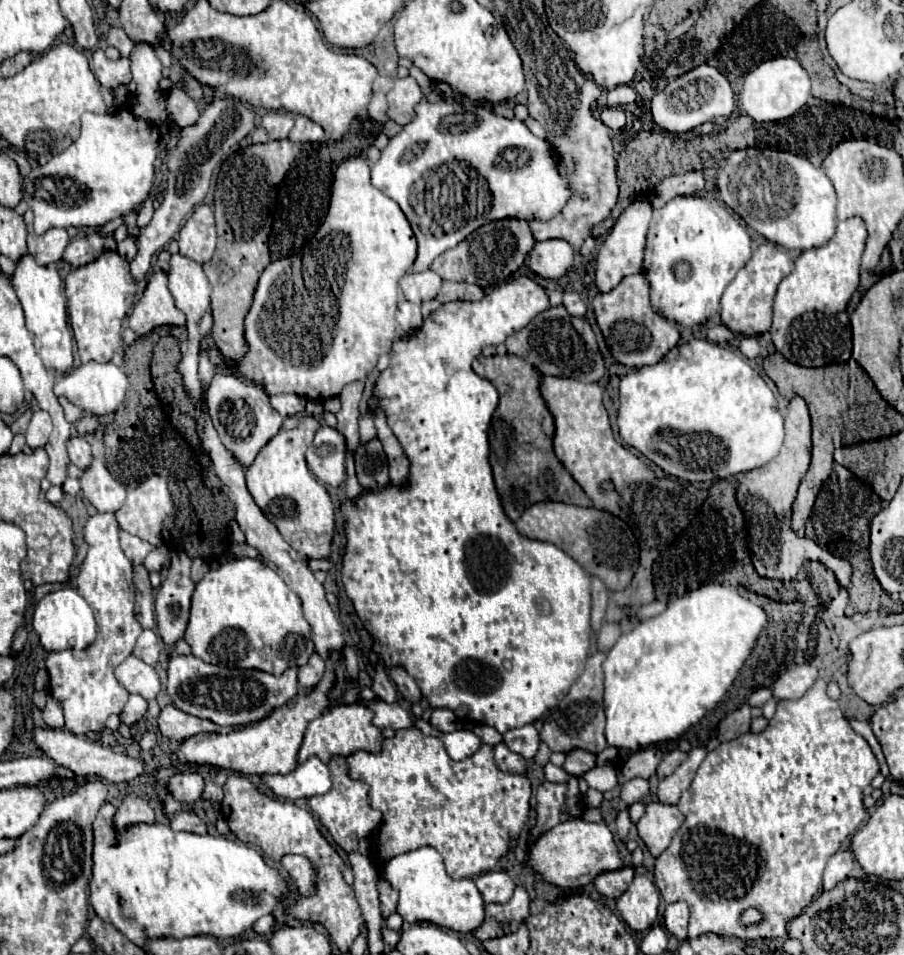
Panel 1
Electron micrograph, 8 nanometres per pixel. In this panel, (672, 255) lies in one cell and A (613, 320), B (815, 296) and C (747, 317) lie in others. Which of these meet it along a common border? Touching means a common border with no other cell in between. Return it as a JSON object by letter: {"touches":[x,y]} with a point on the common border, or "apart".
{"A":{"touches":[652,304]},"B":"apart","C":{"touches":[729,283]}}

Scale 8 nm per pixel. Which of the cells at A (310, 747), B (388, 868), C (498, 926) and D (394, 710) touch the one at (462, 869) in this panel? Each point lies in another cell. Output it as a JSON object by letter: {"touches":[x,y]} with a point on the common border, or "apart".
{"A":{"touches":[368,750]},"B":{"touches":[439,854]},"C":"apart","D":{"touches":[405,728]}}

